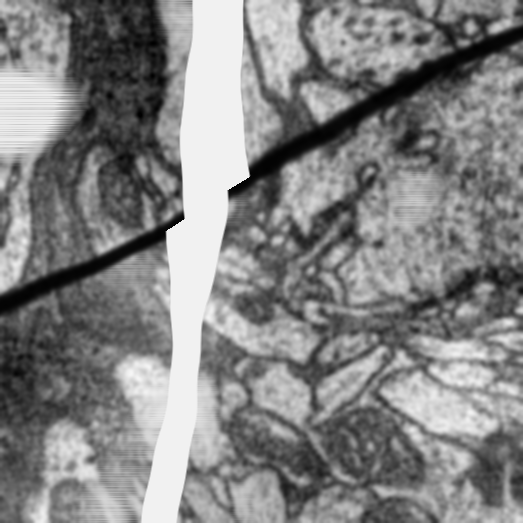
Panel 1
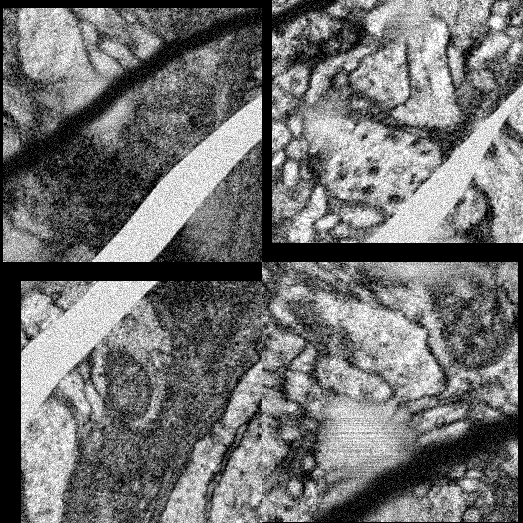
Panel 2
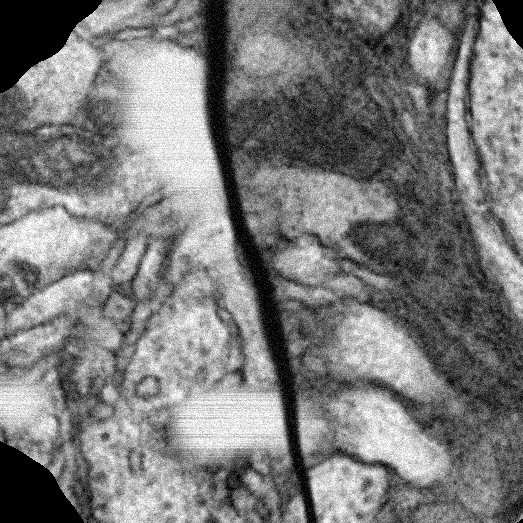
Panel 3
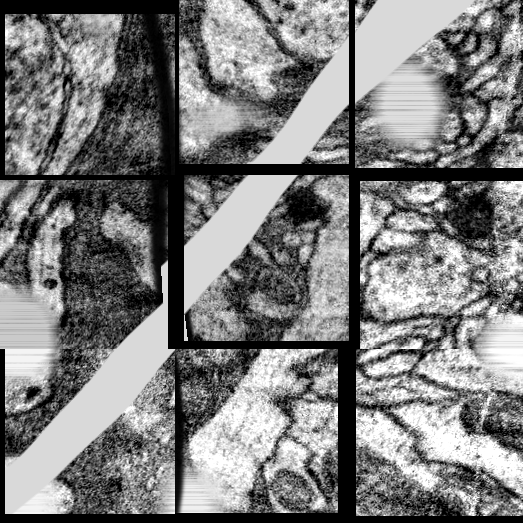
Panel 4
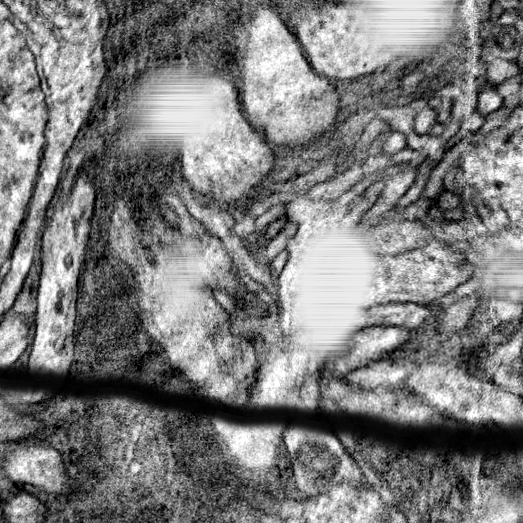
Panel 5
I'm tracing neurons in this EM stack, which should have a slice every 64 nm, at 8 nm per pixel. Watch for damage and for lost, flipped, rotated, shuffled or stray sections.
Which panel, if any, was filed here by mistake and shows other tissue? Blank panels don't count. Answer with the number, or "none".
none

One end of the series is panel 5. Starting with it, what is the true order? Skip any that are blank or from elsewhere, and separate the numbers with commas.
5, 4, 3, 2, 1

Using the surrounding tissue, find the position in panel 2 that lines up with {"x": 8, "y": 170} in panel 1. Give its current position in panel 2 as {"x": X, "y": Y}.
{"x": 248, "y": 441}

